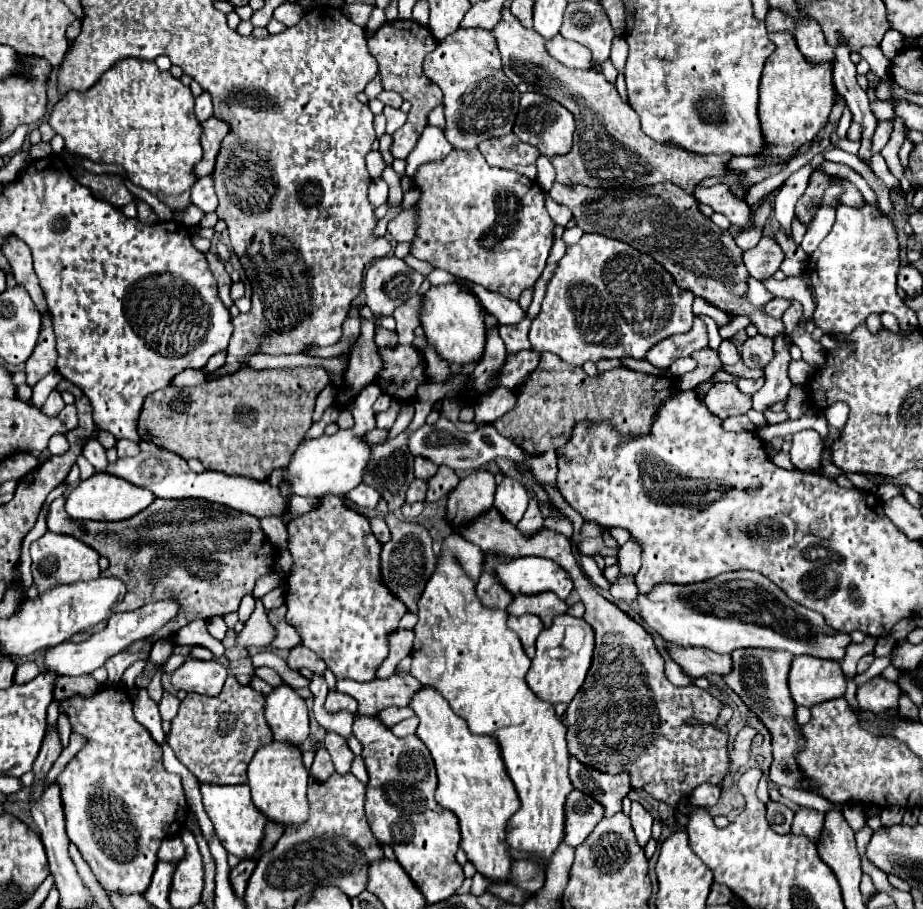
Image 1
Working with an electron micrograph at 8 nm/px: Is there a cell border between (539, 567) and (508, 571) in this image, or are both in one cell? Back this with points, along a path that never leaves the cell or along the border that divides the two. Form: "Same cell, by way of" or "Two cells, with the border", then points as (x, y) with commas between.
Same cell, by way of (523, 570)

